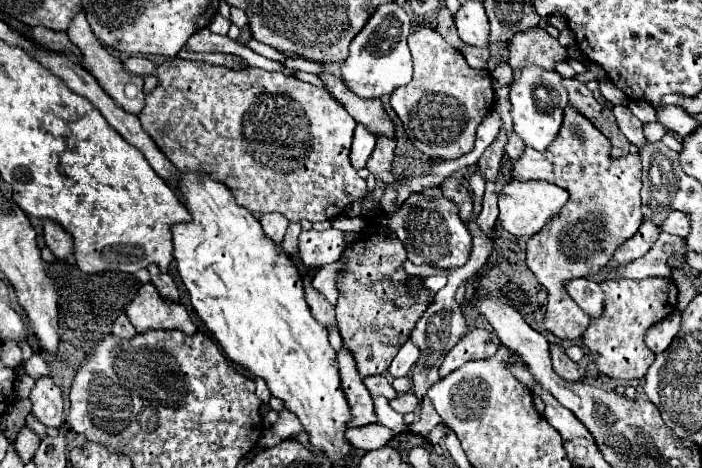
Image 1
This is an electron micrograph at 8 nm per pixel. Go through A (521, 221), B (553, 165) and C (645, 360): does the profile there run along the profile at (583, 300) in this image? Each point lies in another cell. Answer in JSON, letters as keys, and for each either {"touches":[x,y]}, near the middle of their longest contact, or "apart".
{"A":"apart","B":{"touches":[574,299]},"C":{"touches":[603,302]}}

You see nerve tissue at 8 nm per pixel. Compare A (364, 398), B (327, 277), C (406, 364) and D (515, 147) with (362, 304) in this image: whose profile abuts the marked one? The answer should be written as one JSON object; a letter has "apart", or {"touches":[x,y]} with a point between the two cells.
{"A":{"touches":[354,359]},"B":{"touches":[338,279]},"C":{"touches":[396,353]},"D":"apart"}

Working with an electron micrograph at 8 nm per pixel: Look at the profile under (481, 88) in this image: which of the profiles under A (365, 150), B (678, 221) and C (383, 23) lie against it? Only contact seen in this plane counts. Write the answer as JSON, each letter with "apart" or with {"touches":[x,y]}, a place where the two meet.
{"A":"apart","B":"apart","C":{"touches":[411,61]}}

